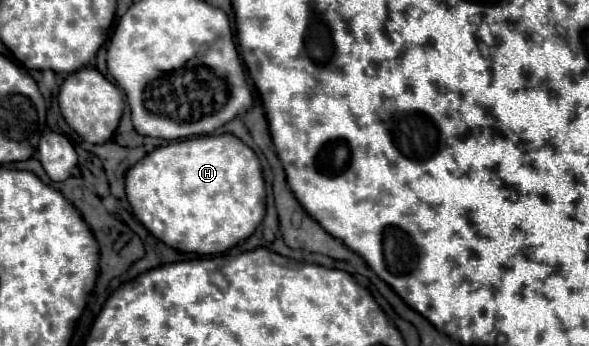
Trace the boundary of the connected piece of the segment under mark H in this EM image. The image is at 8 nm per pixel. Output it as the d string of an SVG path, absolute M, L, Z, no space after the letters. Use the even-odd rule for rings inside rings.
M230 133L156 147L126 173L126 197L136 219L168 247L184 253L224 253L250 237L264 217L264 195L256 153Z

